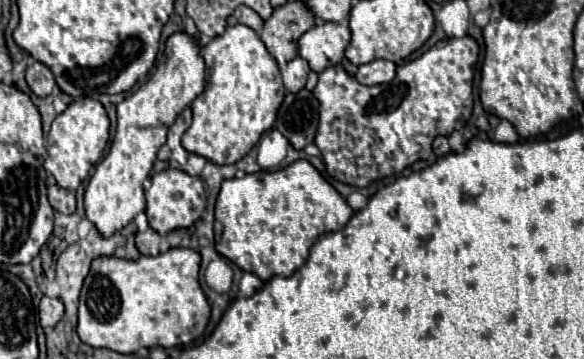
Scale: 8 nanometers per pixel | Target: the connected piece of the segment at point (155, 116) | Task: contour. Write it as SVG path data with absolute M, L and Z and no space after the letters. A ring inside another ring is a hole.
M177 31L165 41L165 53L155 75L117 105L117 131L111 141L111 149L97 163L95 173L85 189L87 217L105 237L121 231L129 221L135 219L137 213L145 211L143 181L149 177L157 159L157 151L167 139L169 125L185 107L193 103L195 97L203 93L203 87L205 63L201 57L199 39Z

